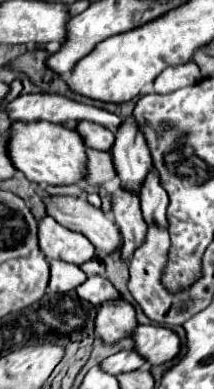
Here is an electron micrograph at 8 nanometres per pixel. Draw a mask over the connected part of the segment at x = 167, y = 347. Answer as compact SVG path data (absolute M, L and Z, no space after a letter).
M139 325L129 339L133 341L133 349L145 357L149 365L165 363L179 353L179 337L167 327Z

